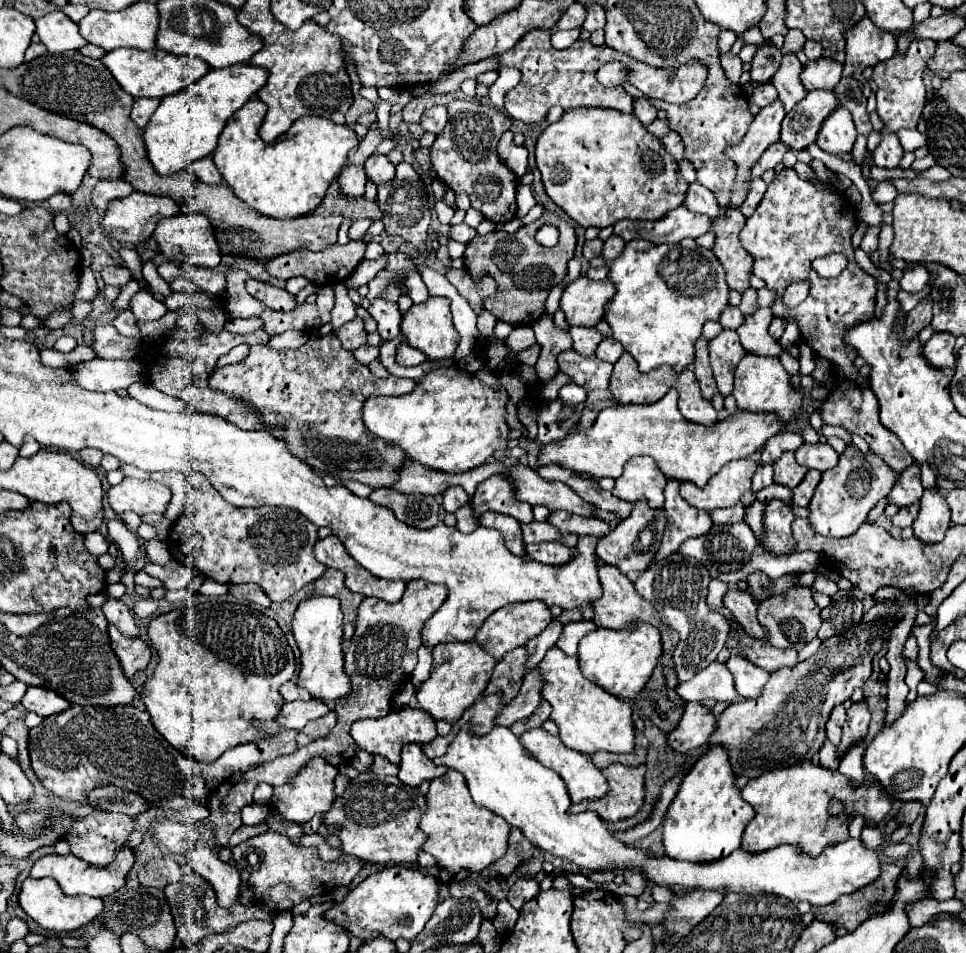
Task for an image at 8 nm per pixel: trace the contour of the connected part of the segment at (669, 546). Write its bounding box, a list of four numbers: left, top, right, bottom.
[659,479,713,559]

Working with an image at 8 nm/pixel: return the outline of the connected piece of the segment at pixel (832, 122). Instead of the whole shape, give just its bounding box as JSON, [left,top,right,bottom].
[817,107,857,155]

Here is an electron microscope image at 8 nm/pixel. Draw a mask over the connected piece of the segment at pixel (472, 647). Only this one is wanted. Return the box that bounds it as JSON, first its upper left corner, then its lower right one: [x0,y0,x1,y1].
[417,639,497,723]

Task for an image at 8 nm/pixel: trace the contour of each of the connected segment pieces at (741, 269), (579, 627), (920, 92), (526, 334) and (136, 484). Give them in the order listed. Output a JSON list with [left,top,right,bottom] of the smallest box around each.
[[711,211,753,293],[557,621,597,655],[873,39,935,169],[507,327,535,363],[107,477,171,515]]

